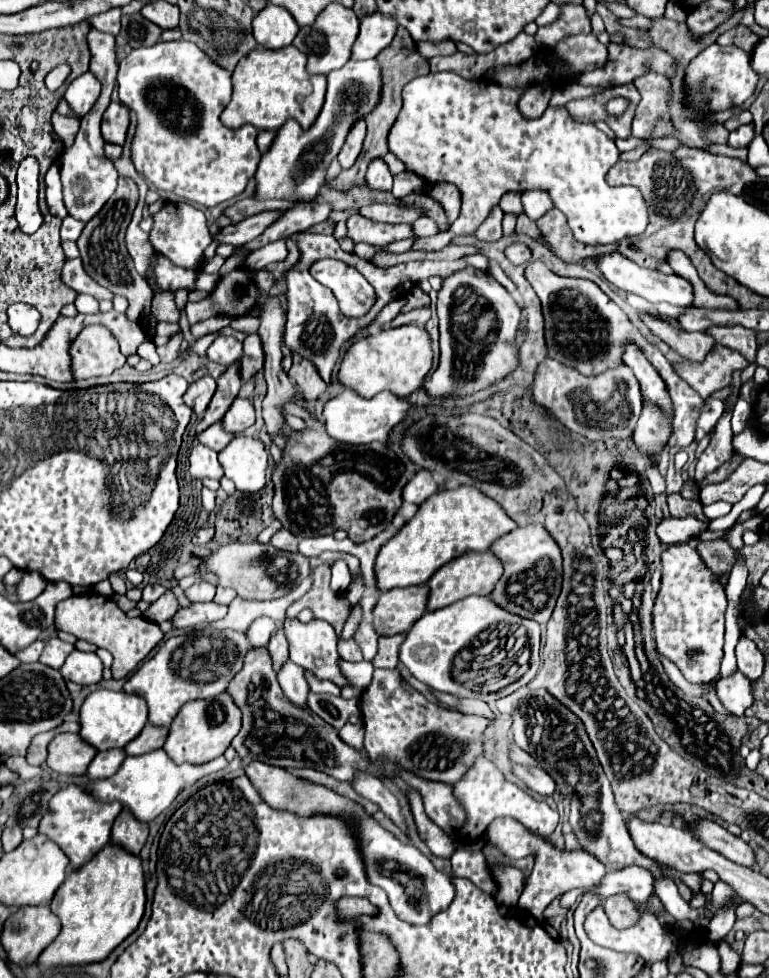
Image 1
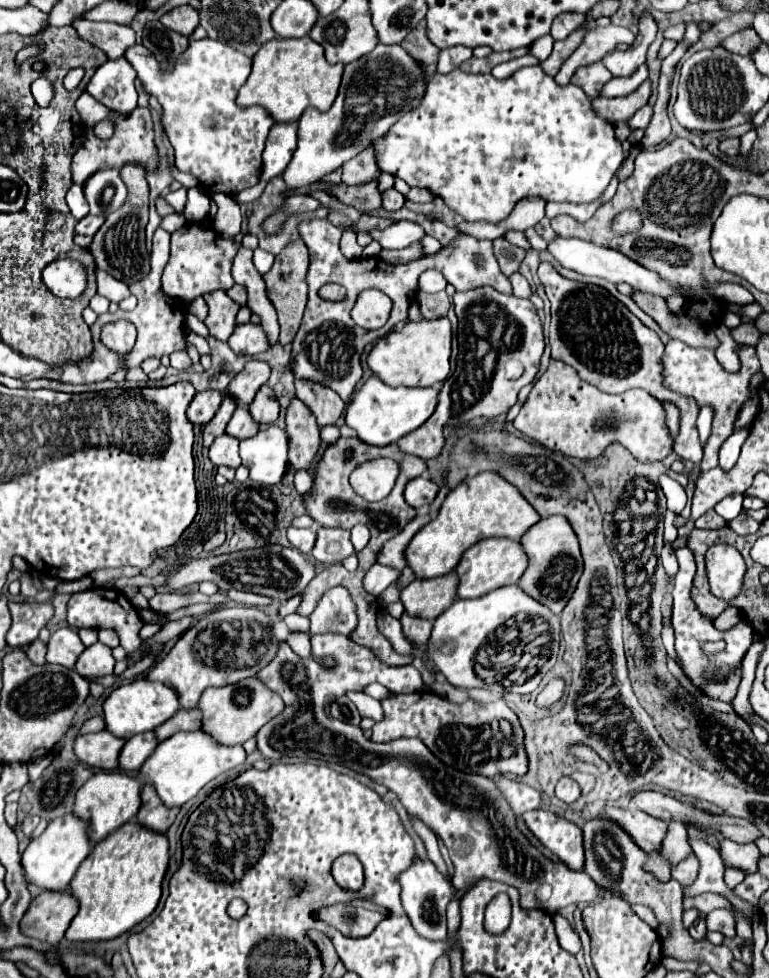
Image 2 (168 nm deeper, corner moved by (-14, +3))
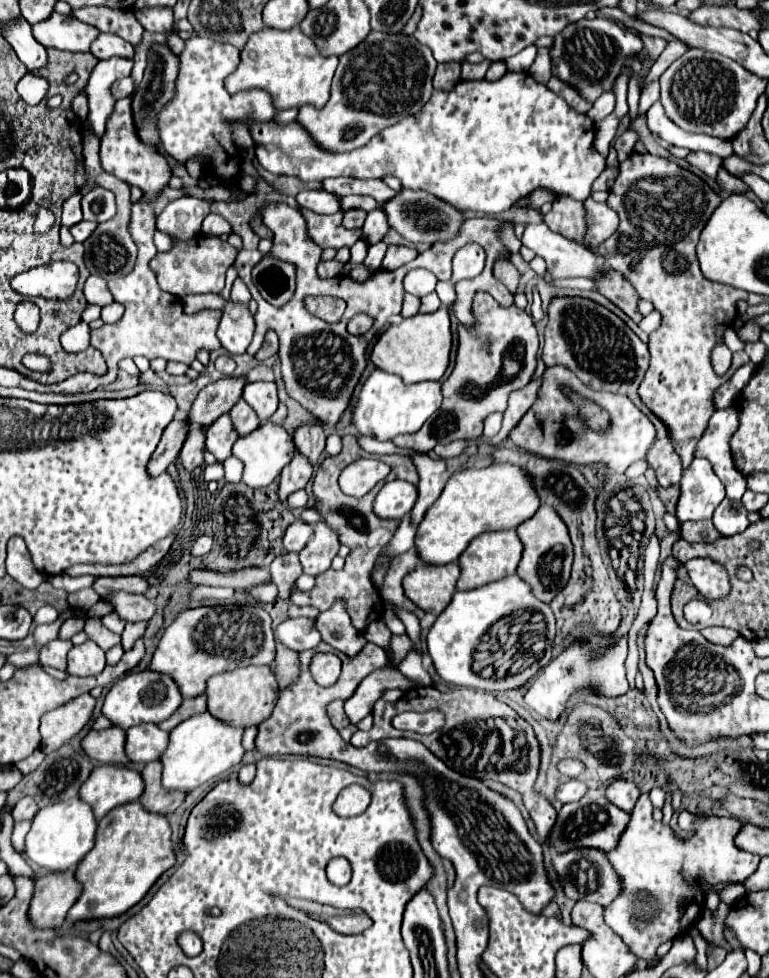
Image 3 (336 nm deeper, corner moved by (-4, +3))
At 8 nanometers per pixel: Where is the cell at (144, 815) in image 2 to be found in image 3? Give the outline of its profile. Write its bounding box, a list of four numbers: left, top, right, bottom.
[139,761,187,815]

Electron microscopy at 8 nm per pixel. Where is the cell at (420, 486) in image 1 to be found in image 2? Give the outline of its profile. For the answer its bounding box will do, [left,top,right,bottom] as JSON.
[405,477,439,509]

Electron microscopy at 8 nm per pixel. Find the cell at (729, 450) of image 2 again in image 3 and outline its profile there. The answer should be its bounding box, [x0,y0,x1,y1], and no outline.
[675,459,725,523]

